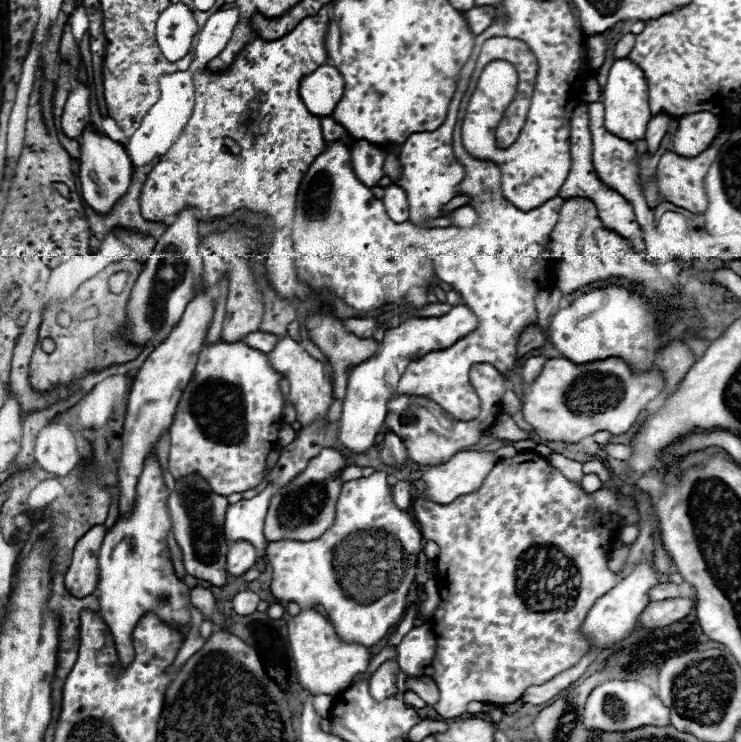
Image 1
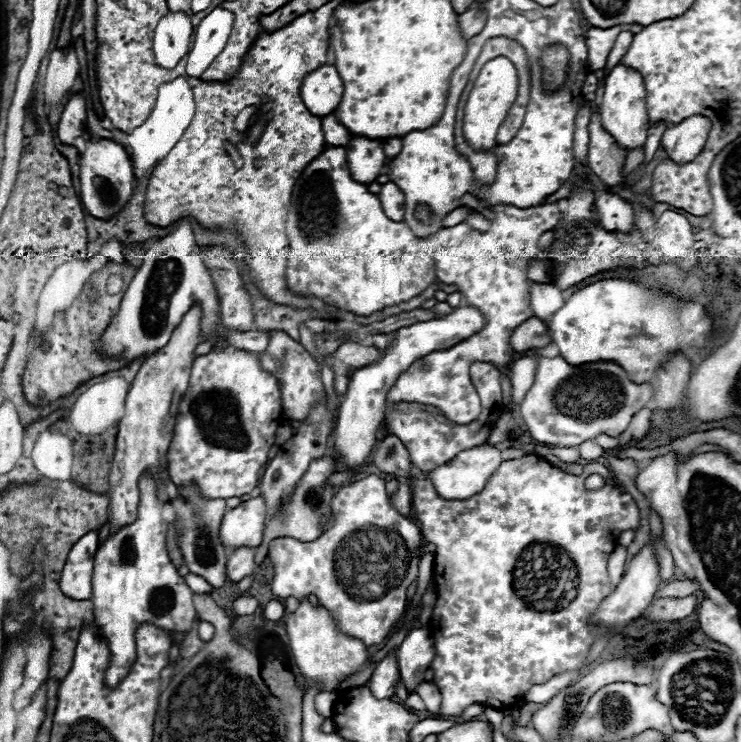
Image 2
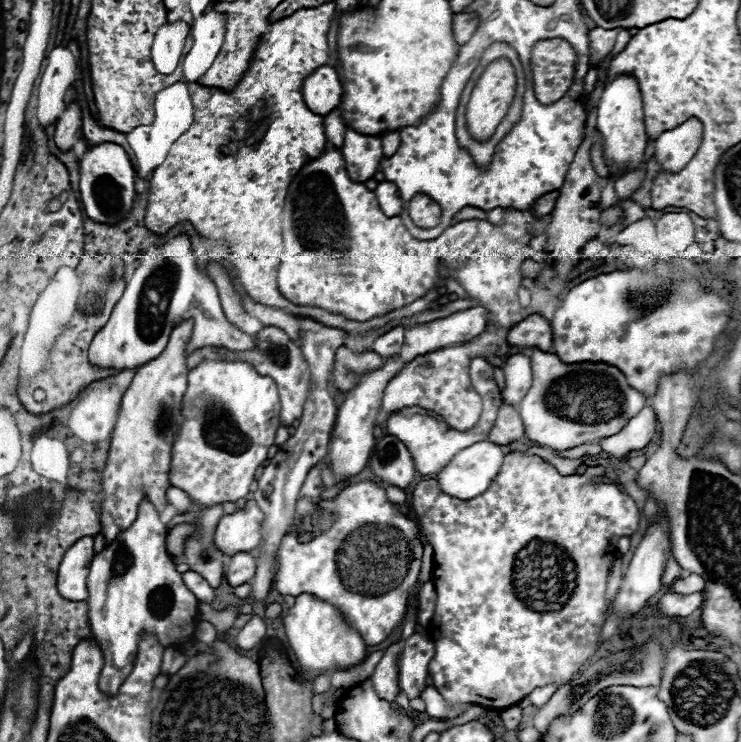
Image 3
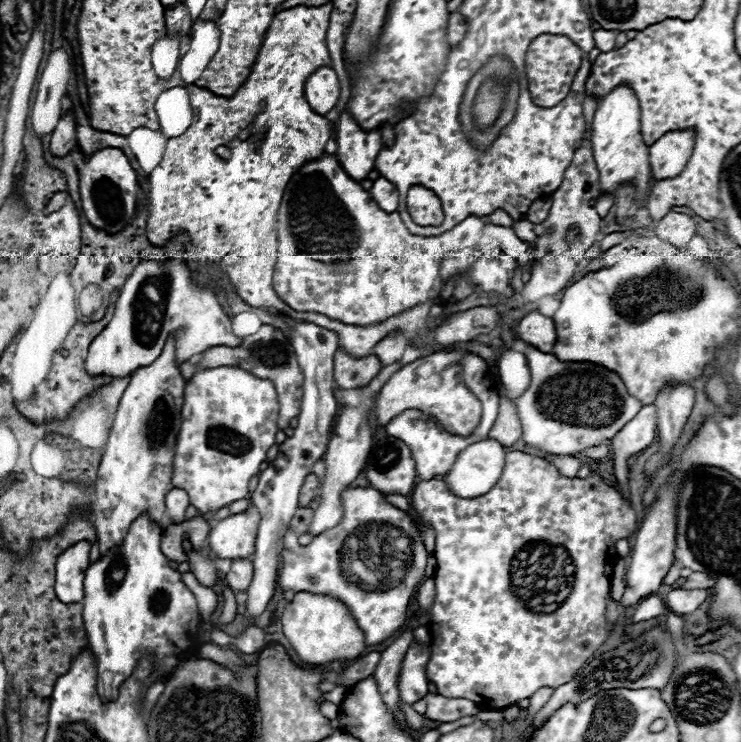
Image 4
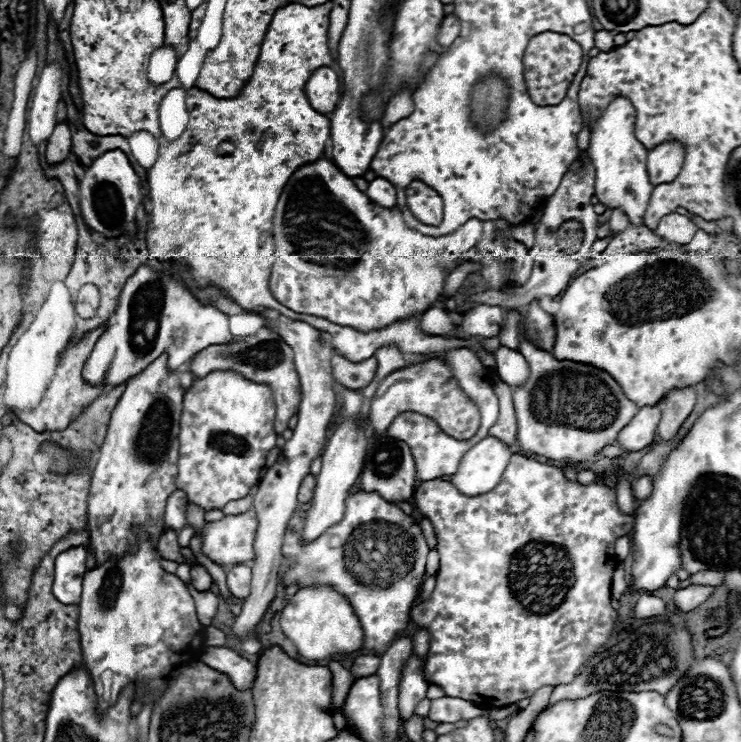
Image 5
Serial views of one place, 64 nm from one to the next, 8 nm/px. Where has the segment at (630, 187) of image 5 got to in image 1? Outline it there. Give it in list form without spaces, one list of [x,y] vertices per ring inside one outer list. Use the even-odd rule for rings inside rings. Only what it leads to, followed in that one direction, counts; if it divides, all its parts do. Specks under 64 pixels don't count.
[[[628,58],[614,60],[608,74],[608,82],[604,86],[602,104],[604,104],[604,126],[608,128],[608,132],[632,142],[644,138],[652,112],[648,106],[648,80],[638,64],[632,64],[632,60]]]

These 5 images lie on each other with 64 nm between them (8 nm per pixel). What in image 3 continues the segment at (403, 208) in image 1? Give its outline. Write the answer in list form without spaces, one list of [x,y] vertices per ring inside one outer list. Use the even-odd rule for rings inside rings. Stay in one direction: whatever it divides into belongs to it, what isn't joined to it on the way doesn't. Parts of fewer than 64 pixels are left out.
[[[384,180],[378,184],[378,188],[374,192],[376,192],[378,204],[386,216],[400,216],[402,200],[400,200],[400,192],[398,192],[396,184]]]

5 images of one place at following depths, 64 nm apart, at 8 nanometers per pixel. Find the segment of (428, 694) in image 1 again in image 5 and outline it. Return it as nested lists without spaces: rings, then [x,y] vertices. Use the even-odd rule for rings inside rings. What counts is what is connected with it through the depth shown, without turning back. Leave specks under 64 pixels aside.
[[[436,698],[430,700],[430,712],[428,718],[442,724],[442,722],[458,722],[458,720],[472,720],[476,716],[482,716],[482,708],[478,708],[476,704],[462,700],[462,698]]]

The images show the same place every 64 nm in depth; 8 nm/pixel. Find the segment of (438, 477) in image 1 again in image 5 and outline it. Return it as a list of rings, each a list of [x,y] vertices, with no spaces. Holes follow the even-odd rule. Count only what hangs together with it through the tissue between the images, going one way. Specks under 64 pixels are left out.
[[[486,436],[462,456],[458,470],[450,476],[450,482],[464,496],[490,492],[500,482],[510,454],[512,452],[506,444],[494,436]]]

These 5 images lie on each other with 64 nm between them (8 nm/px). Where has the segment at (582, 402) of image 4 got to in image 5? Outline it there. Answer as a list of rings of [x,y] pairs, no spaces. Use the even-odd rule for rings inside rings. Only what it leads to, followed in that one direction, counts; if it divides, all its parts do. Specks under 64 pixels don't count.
[[[520,338],[520,354],[526,358],[530,366],[530,376],[524,386],[514,390],[514,408],[518,420],[518,442],[524,450],[534,454],[546,456],[558,462],[586,462],[594,460],[594,456],[608,444],[614,444],[618,432],[636,416],[638,406],[624,396],[620,384],[604,370],[594,368],[592,364],[570,362],[570,360],[556,360],[550,352],[538,350],[532,342]]]

